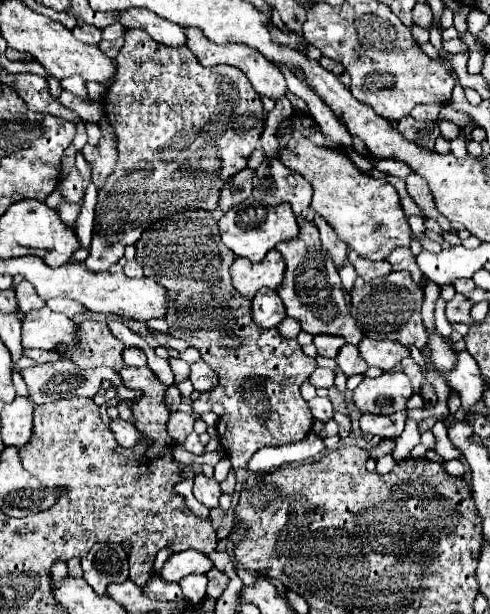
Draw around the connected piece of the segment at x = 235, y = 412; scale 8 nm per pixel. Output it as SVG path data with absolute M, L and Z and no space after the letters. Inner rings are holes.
M202 209L184 211L154 223L136 243L136 261L144 269L144 275L166 287L168 309L164 319L168 323L168 333L176 339L184 339L190 347L196 347L202 359L218 375L218 387L202 393L192 402L192 407L195 412L203 414L210 412L214 403L224 405L226 413L218 419L216 429L232 467L244 467L248 459L262 447L282 446L304 439L314 423L314 417L308 409L308 403L300 395L300 385L318 365L312 357L302 353L296 339L282 339L276 329L262 329L252 321L250 301L238 295L238 291L232 287L228 267L234 261L234 253L220 241L218 221L212 217L212 213Z

